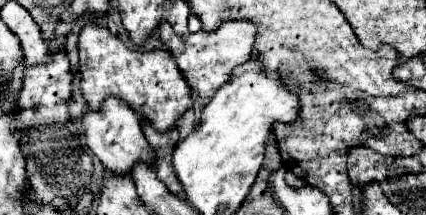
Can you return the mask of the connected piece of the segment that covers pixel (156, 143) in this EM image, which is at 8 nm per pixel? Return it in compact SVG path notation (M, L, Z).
M142 122L142 128L144 128L144 136L146 136L148 144L156 152L156 172L158 172L158 178L168 186L170 192L182 196L182 186L176 180L176 174L172 170L172 150L174 150L174 146L176 146L176 142L180 138L178 130L172 128L172 130L160 132L160 130L152 128L150 122Z

